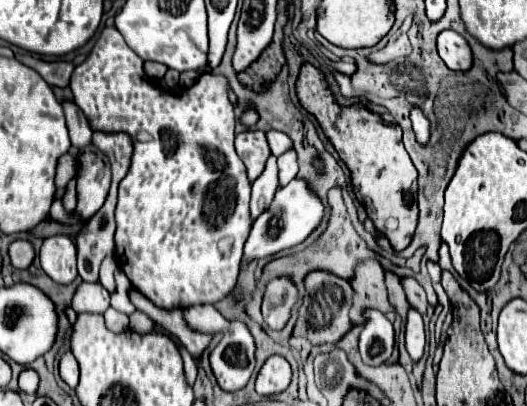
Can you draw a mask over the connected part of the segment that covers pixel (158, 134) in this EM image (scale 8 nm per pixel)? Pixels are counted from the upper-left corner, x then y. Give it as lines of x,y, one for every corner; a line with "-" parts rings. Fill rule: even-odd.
109,26
101,32
99,40
95,42
93,50
89,52
89,56
85,58
83,64
75,66
71,80
69,80
69,88
73,92
73,100
75,104
85,112
85,116
89,118
89,124
93,130
105,130
105,132
127,132
133,138
133,158
131,158
131,168
127,172
127,176
121,180
119,184
119,202
117,202
117,210
115,210
115,222
117,222
117,232
115,232
115,258
119,268
127,274
127,278
131,280
133,288
139,290
143,296
147,296
157,308
165,308
165,310
173,310
173,308
189,308
189,306
199,306
199,304
217,304
221,300
225,300
229,296
229,290
233,290
233,286
237,284
237,276
239,276
239,264
241,264
241,256
243,256
243,244
249,236
251,230
251,218
249,218
249,196
251,196
251,182
247,180
245,174
245,166
241,162
241,158
235,152
233,146
233,130
235,130
235,114
233,114
233,106
227,98
227,80
219,74
211,74
205,72
201,74
193,86
183,88
181,92
161,92
155,88
155,84
145,76
143,72
143,60
125,44
123,36
119,34
117,28

